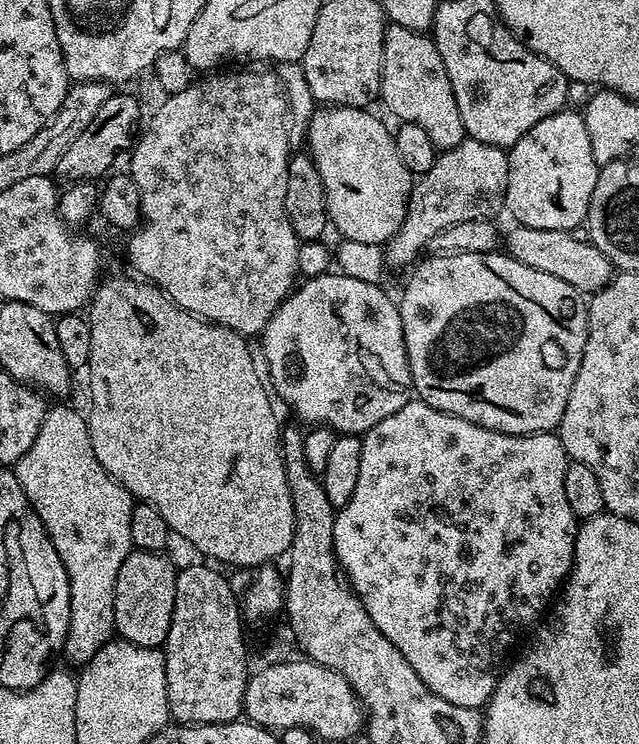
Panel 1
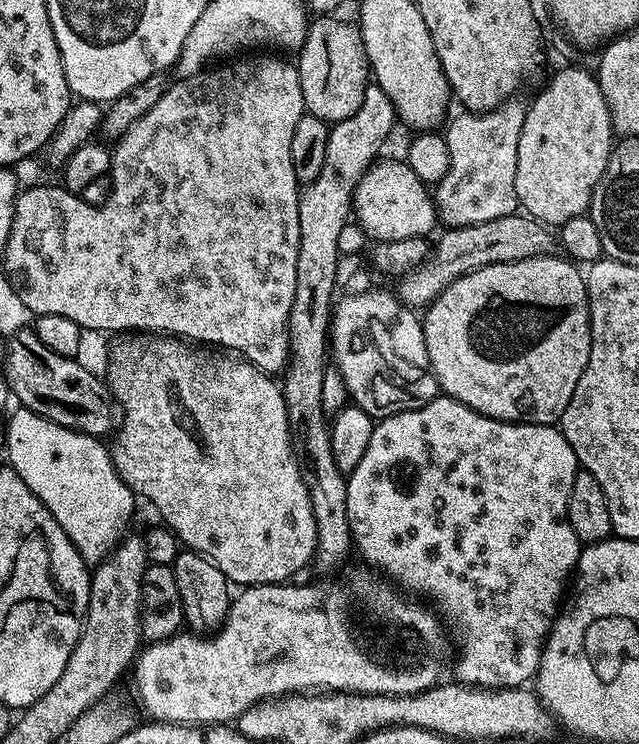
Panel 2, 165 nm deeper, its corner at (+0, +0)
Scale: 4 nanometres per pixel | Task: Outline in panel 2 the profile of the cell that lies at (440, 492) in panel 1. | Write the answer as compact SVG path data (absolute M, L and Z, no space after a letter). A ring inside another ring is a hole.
M437 394L426 406L385 416L373 423L370 442L366 446L366 454L362 454L362 462L358 462L355 470L346 476L346 514L350 518L352 542L369 565L383 570L405 589L429 592L438 603L445 604L452 611L452 616L460 627L460 636L464 639L464 645L461 648L459 645L458 661L454 666L454 676L456 672L455 679L459 683L478 688L519 688L527 685L540 669L544 643L548 641L552 623L560 615L562 601L566 596L564 587L567 584L569 587L582 551L580 539L574 534L568 521L570 486L574 486L577 471L574 450L570 442L566 442L559 427L550 424L509 424L507 420L483 416L470 406L443 394Z

